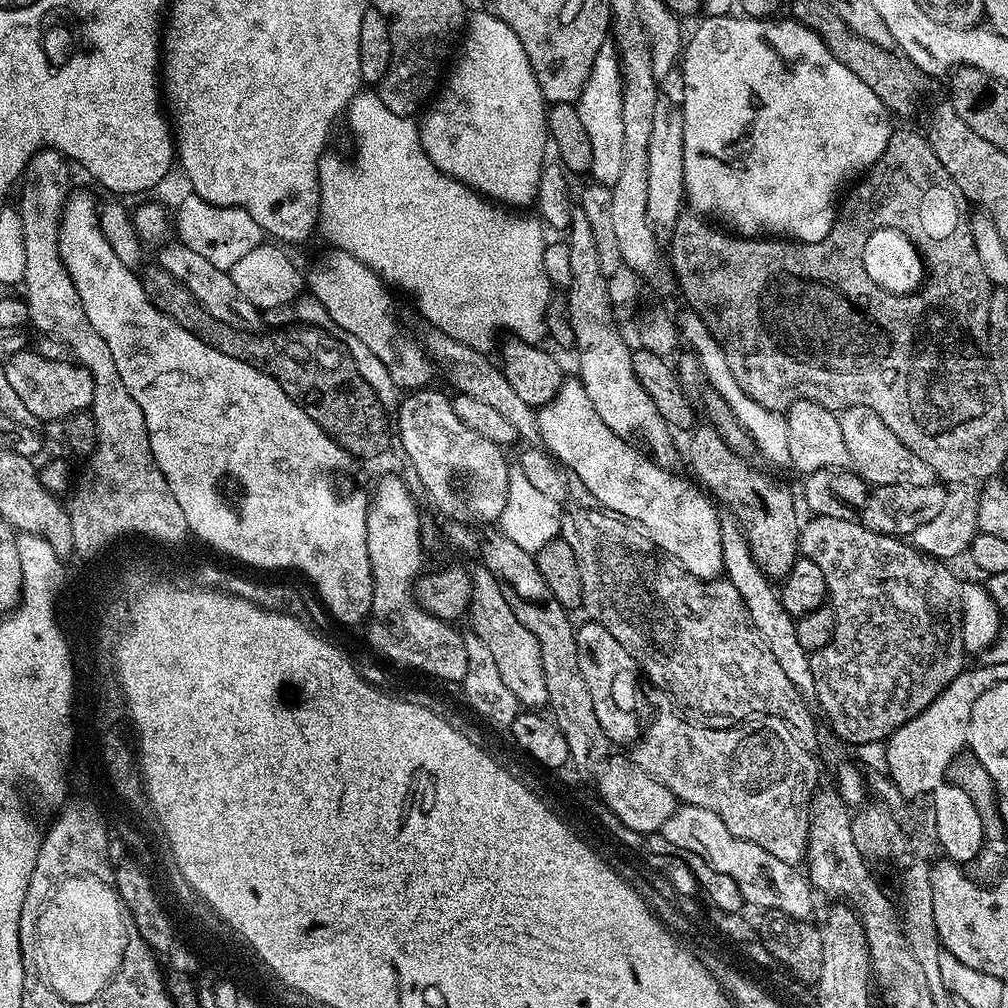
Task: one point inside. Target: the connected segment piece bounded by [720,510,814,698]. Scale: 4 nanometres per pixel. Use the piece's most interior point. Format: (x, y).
(762, 602)

